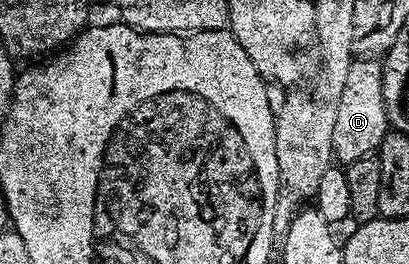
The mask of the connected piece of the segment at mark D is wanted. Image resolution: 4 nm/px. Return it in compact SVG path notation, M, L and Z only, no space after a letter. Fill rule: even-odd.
M355 58L348 66L348 78L344 78L344 90L340 90L340 102L336 106L336 126L332 126L333 159L345 166L371 155L381 146L387 131L382 64L374 58Z

